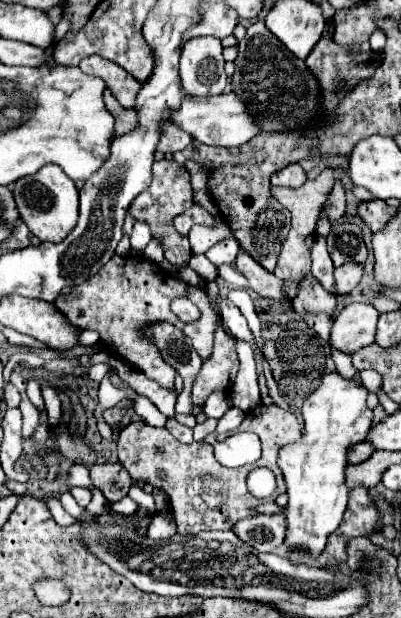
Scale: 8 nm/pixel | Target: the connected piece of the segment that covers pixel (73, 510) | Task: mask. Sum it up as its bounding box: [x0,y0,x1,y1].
[60,492,82,518]

